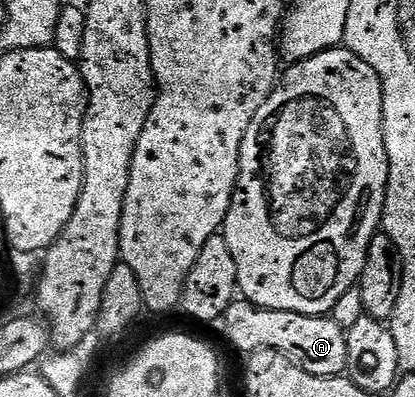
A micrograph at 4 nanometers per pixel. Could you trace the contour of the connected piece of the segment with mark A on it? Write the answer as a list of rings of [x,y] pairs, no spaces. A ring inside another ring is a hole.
[[[236,300],[223,314],[222,326],[232,348],[240,350],[243,356],[250,356],[257,350],[272,350],[281,352],[281,356],[313,376],[343,376],[347,373],[347,332],[330,316],[261,308],[246,300]]]

